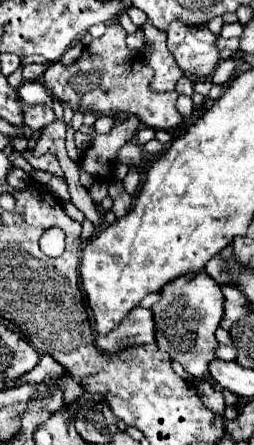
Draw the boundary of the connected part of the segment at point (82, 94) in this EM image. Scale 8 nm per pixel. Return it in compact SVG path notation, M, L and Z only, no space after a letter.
M111 22L105 34L85 46L83 56L77 64L63 66L61 62L53 62L47 66L43 74L45 86L51 90L53 98L69 104L73 110L93 112L95 116L101 114L135 114L141 118L145 126L155 130L171 130L183 122L183 116L175 110L177 92L153 92L151 80L153 70L141 64L141 54L133 54L125 44L125 28L117 22Z

